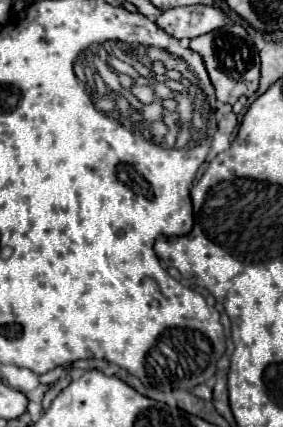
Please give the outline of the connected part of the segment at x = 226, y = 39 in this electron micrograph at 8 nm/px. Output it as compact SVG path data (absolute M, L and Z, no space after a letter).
M226 25L220 27L218 31L194 37L190 41L190 49L200 53L206 69L210 73L212 85L216 89L216 99L220 103L230 103L234 105L242 95L252 97L258 91L260 83L260 63L258 63L258 49L248 37L248 31L242 25Z

